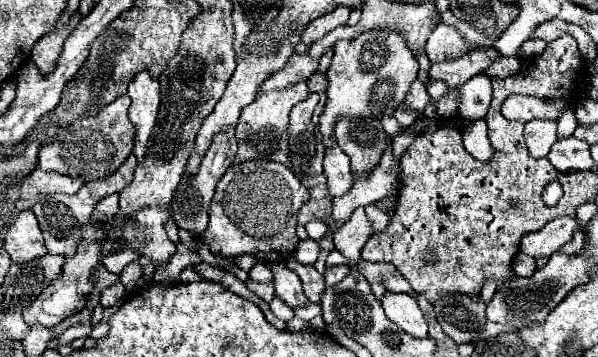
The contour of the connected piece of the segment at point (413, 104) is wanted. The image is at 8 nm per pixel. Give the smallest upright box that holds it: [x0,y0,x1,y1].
[404,80,430,112]

